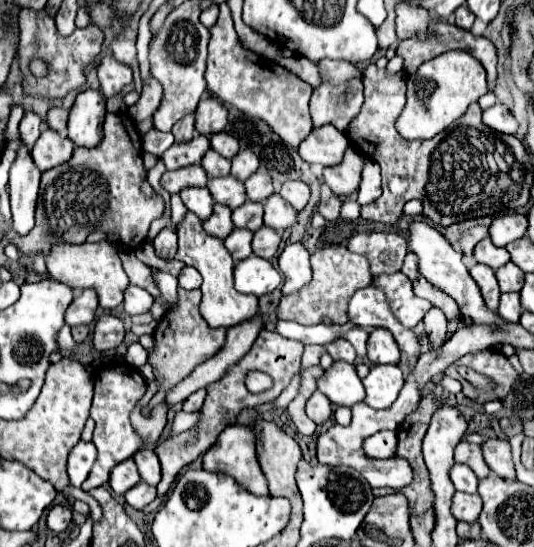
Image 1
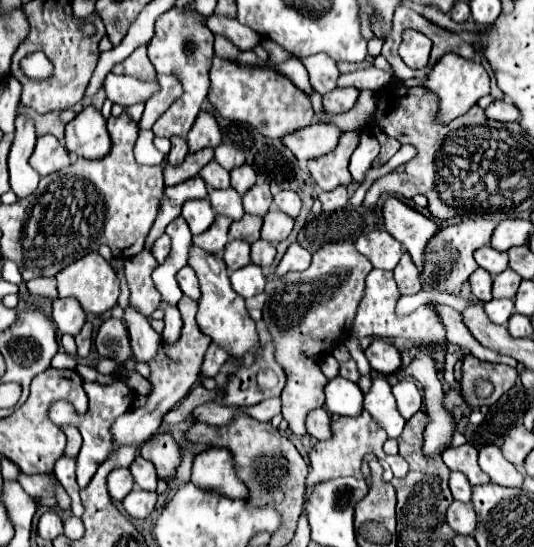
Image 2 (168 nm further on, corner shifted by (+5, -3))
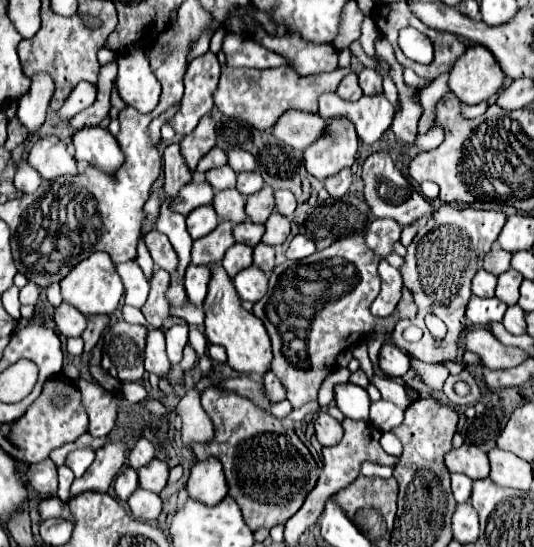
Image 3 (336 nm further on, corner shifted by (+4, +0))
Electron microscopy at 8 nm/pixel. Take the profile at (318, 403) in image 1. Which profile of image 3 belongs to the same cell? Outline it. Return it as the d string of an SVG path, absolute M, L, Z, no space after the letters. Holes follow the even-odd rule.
M325 410L315 418L315 436L321 446L335 446L343 438L343 428L337 420L333 420Z

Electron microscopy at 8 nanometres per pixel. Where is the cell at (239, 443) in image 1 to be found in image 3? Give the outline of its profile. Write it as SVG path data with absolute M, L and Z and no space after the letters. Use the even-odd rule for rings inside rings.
M207 458L191 468L187 482L187 492L191 498L205 502L209 506L219 504L227 496L227 480L217 458Z

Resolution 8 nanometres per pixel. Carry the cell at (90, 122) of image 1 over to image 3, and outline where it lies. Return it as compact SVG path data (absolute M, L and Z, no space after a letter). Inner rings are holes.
M101 126L81 128L73 134L75 158L79 162L95 164L103 172L115 172L123 164L123 152L113 134Z

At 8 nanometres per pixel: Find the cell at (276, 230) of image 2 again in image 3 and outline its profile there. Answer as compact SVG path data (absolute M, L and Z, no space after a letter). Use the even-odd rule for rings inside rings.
M273 212L267 222L265 222L265 234L263 234L263 242L269 246L281 246L285 242L285 238L289 236L291 230L291 220L287 216L281 216L279 212Z

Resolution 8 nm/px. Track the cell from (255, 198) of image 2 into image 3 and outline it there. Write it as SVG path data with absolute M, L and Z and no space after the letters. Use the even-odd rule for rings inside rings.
M263 186L259 192L247 198L247 216L251 222L265 224L273 208L275 208L275 198L273 198L273 188L269 186Z

